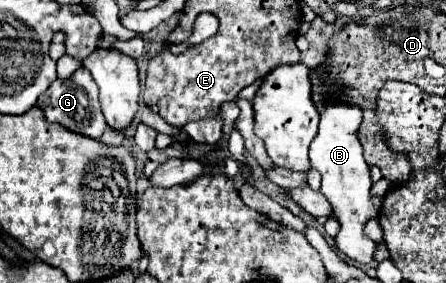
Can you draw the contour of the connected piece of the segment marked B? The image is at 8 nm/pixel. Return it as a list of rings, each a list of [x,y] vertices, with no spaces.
[[[325,104],[325,110],[321,112],[319,120],[319,132],[315,140],[311,142],[309,158],[311,168],[321,172],[321,192],[333,206],[333,216],[339,222],[339,232],[335,236],[335,246],[339,252],[343,252],[347,258],[351,258],[357,264],[369,264],[373,262],[375,242],[365,236],[363,226],[367,220],[375,218],[379,210],[369,202],[371,194],[371,178],[369,178],[369,164],[363,158],[361,142],[357,140],[357,128],[361,124],[363,112],[357,106],[343,106],[343,104]]]

